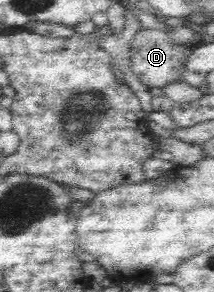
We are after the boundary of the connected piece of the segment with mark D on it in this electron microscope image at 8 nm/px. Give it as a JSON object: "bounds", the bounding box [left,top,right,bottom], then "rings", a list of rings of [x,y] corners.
{"bounds":[131,29,189,89],"rings":[[[141,29],[135,39],[133,54],[131,55],[132,69],[143,85],[149,89],[164,89],[175,82],[184,82],[184,77],[188,73],[185,68],[185,59],[187,58],[189,47],[176,44],[170,35],[159,30]]]}

